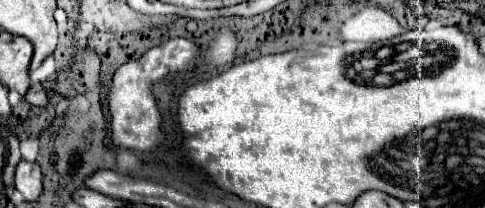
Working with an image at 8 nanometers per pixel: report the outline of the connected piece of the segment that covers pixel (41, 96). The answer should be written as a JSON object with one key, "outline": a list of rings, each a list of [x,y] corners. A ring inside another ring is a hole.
{"outline":[[[33,85],[29,91],[27,91],[27,95],[25,95],[25,99],[29,101],[29,103],[33,103],[33,105],[47,105],[49,103],[49,93],[47,93],[47,89],[43,87],[43,85]]]}

